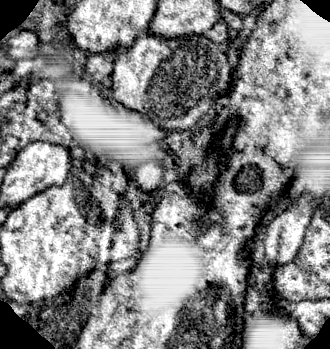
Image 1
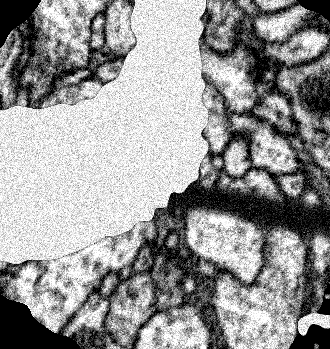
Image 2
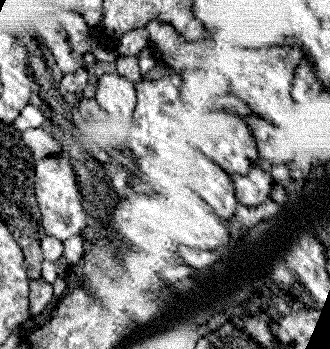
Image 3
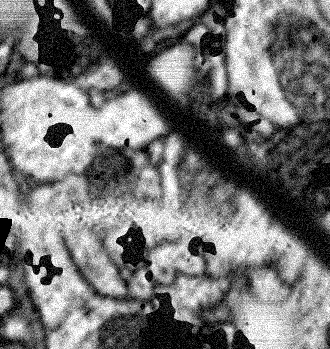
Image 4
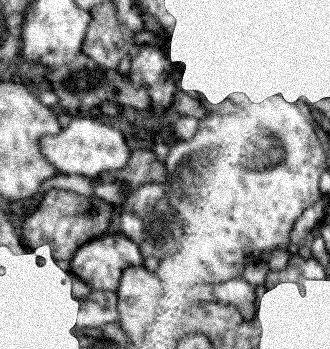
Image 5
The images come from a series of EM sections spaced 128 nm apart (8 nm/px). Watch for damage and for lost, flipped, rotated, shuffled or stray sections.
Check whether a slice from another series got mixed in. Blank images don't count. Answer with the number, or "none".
1

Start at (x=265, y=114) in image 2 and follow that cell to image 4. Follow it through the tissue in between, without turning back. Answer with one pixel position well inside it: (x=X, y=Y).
(x=95, y=263)

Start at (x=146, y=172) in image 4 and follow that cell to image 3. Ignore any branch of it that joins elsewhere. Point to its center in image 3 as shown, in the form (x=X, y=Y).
(x=252, y=189)

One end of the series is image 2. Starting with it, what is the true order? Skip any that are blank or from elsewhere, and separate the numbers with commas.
2, 5, 4, 3

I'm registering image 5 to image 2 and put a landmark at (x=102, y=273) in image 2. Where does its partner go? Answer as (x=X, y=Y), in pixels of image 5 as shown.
(x=138, y=45)

